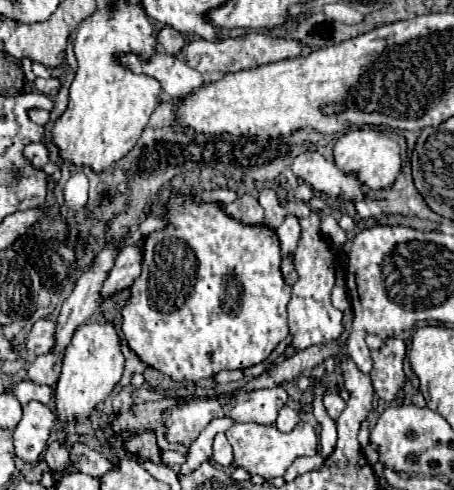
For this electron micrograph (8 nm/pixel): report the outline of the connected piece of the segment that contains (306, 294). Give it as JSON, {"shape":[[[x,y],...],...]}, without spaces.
{"shape":[[[312,212],[310,218],[300,220],[300,224],[302,224],[302,238],[294,252],[294,264],[300,278],[294,284],[292,300],[288,304],[292,346],[296,350],[304,350],[314,344],[326,344],[330,340],[336,340],[344,330],[342,312],[336,310],[330,302],[330,294],[332,294],[334,278],[336,278],[336,254],[330,242],[320,232],[320,214]]]}

